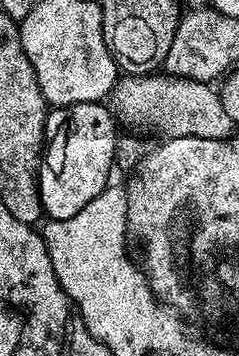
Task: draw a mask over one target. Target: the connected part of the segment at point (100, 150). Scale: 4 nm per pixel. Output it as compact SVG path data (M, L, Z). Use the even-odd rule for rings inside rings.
M103 101L49 109L46 131L51 132L50 141L42 155L39 173L40 199L49 219L70 220L70 216L78 216L94 196L110 185L112 165L118 162L116 126L113 111Z

